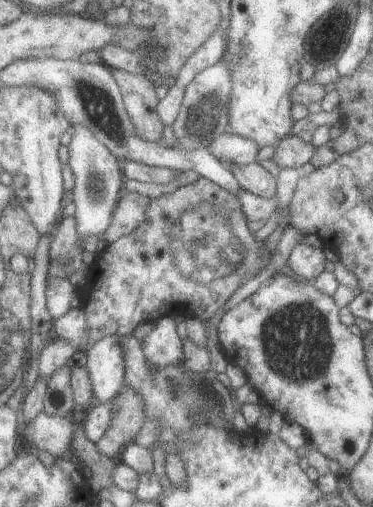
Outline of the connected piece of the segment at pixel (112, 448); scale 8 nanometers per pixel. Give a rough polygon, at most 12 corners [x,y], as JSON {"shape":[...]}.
{"shape":[[126,388],[110,398],[106,432],[92,445],[117,459],[138,440],[144,422],[140,392]]}

